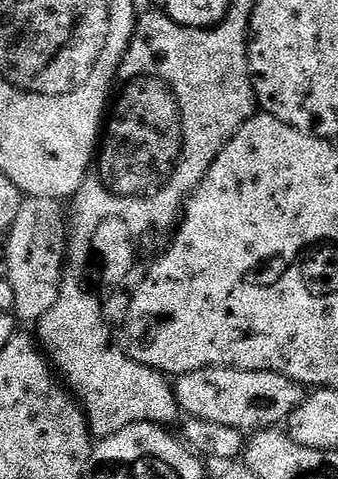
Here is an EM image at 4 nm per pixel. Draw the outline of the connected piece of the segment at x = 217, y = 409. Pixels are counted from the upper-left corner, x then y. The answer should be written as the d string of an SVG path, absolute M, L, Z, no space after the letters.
M201 368L195 372L185 372L173 381L174 396L181 411L187 417L195 416L204 422L216 422L220 426L232 426L239 430L265 430L289 421L289 418L302 405L304 399L303 385L287 376L275 372L249 372L239 368Z

